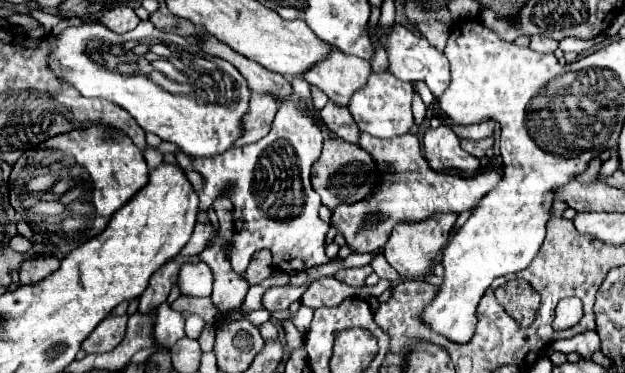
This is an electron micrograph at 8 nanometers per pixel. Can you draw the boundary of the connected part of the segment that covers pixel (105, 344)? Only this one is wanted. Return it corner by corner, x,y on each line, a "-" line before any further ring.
108,316
106,320
102,320
98,324
98,328
82,342
82,350
86,354
94,354
94,352
110,352
114,350
124,334
126,334
126,322
128,322
128,316

